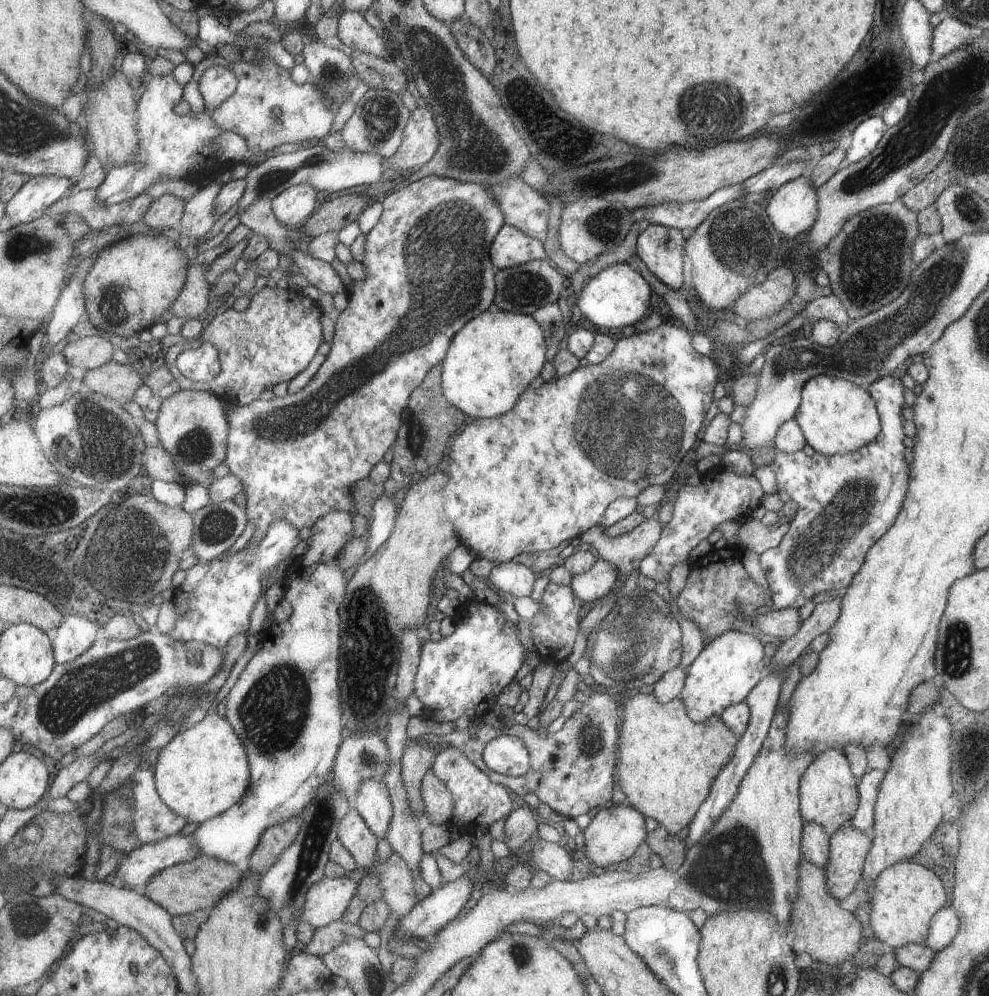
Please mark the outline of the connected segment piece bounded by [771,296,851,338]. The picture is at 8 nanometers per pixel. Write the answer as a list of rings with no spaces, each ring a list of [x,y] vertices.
[[[825,296],[825,298],[817,298],[811,306],[807,306],[807,310],[803,314],[797,314],[797,318],[793,318],[793,322],[787,322],[781,330],[777,330],[771,338],[783,338],[795,330],[799,330],[803,326],[803,322],[815,322],[815,320],[827,320],[833,322],[841,328],[847,328],[851,324],[845,306],[835,298],[835,296]]]

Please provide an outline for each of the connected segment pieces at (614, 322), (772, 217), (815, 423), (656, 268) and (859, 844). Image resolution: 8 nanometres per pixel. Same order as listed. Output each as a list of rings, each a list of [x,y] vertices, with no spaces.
[[[615,264],[603,272],[597,272],[593,278],[589,278],[581,292],[577,294],[577,306],[575,314],[585,316],[593,326],[605,328],[605,330],[615,330],[623,326],[631,326],[635,322],[641,322],[645,314],[653,310],[651,306],[651,286],[649,282],[633,270],[629,264]]]
[[[797,178],[783,184],[773,194],[771,202],[765,202],[765,212],[777,234],[787,242],[795,242],[813,228],[813,222],[817,222],[817,192],[807,178]]]
[[[817,374],[805,380],[805,388],[801,390],[801,406],[797,414],[793,414],[793,420],[799,426],[805,444],[825,456],[841,456],[861,450],[861,446],[869,446],[881,430],[875,402],[869,392],[829,374]]]
[[[651,224],[637,240],[637,256],[645,262],[649,272],[663,282],[679,290],[683,286],[683,272],[687,270],[683,262],[687,260],[685,254],[685,236],[681,230]]]
[[[849,824],[841,826],[835,834],[829,836],[829,860],[825,864],[825,886],[829,894],[837,900],[843,900],[857,886],[863,858],[869,854],[869,838]]]

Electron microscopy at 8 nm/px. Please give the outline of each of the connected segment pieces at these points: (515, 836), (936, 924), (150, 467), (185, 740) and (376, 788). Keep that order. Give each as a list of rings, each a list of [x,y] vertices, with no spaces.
[[[521,804],[505,822],[505,834],[507,834],[507,846],[511,852],[519,850],[529,838],[537,836],[539,818],[535,814],[535,808]]]
[[[953,906],[941,908],[941,910],[937,910],[937,914],[933,914],[933,918],[929,922],[929,934],[923,942],[923,946],[931,948],[933,952],[939,952],[951,944],[957,930],[959,930],[959,918],[957,918]]]
[[[161,444],[147,446],[143,460],[145,460],[145,472],[149,474],[151,480],[167,482],[167,484],[181,484],[183,482],[171,456],[165,452],[165,448]]]
[[[215,708],[207,712],[207,718],[195,726],[183,728],[161,750],[155,764],[157,794],[177,816],[189,820],[189,824],[201,826],[229,808],[237,806],[251,782],[251,764],[245,744],[233,730],[227,718],[219,716]]]
[[[369,776],[361,790],[357,792],[357,800],[353,800],[353,808],[367,822],[369,830],[383,842],[387,840],[389,824],[393,822],[393,798],[389,794],[389,784],[385,778]]]

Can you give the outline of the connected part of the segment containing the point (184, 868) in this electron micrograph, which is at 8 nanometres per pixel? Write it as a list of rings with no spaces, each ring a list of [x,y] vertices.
[[[199,856],[189,862],[181,862],[173,868],[167,868],[153,876],[153,880],[147,884],[145,890],[141,890],[149,900],[153,900],[157,906],[165,908],[171,916],[187,916],[195,910],[209,910],[215,902],[225,898],[225,892],[231,890],[241,882],[243,872],[235,868],[233,864],[227,864],[217,858]]]

